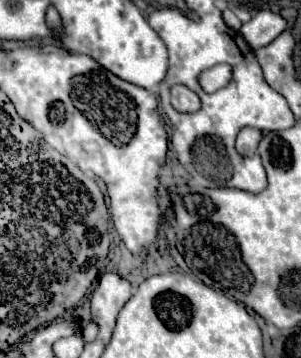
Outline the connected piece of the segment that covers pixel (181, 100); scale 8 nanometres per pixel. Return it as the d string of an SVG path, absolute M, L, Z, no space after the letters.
M183 87L181 92L178 92L178 90L173 91L171 103L181 113L195 113L195 111L201 109L199 97L191 89L187 89L187 87Z

